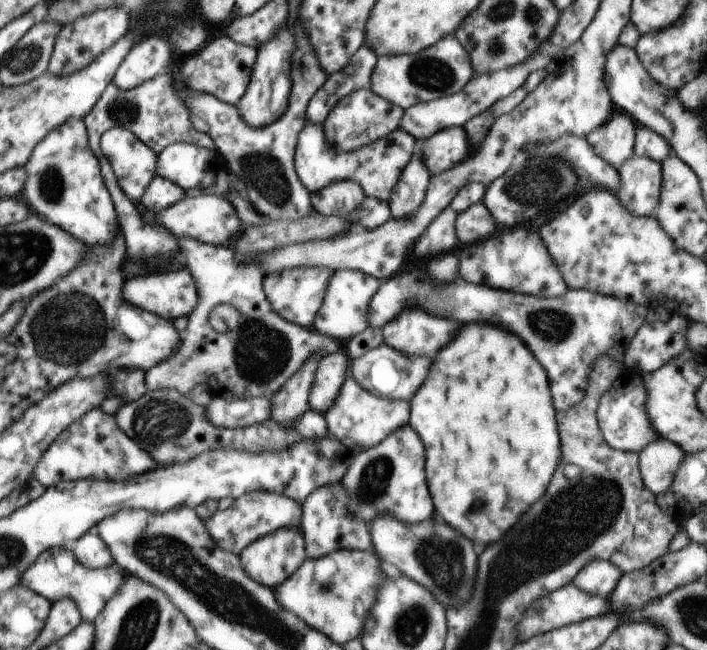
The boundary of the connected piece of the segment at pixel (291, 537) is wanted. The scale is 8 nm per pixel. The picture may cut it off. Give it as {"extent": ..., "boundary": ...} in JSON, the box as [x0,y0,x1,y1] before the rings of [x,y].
{"extent":[239,527,307,589],"boundary":[[[282,527],[273,533],[253,540],[239,554],[243,569],[258,584],[275,589],[281,585],[290,575],[293,575],[307,559],[305,551],[305,538],[298,528]]]}

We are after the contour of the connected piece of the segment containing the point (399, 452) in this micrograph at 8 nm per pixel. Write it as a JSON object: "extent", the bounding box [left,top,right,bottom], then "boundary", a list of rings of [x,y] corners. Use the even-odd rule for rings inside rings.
{"extent":[341,424,434,526],"boundary":[[[409,424],[394,431],[375,447],[366,449],[350,459],[350,464],[345,469],[341,485],[347,494],[347,512],[365,522],[366,526],[381,515],[392,515],[397,521],[411,525],[424,522],[432,516],[432,512],[434,512],[432,498],[428,494],[426,478],[424,478],[424,446]]]}

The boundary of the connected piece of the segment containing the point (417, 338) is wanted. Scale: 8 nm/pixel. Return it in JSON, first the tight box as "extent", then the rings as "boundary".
{"extent":[382,308,460,356],"boundary":[[[420,308],[404,310],[382,329],[383,342],[405,355],[434,356],[450,342],[460,324],[428,316]]]}

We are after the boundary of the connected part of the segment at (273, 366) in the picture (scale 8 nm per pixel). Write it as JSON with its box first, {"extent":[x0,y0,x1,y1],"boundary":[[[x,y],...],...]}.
{"extent":[145,238,338,399],"boundary":[[[195,238],[177,239],[182,260],[186,262],[196,288],[198,304],[191,312],[188,326],[180,334],[180,346],[165,361],[155,364],[147,370],[145,381],[150,391],[174,389],[187,395],[197,384],[207,384],[214,397],[237,399],[242,397],[271,398],[286,381],[320,350],[324,356],[338,350],[338,342],[326,337],[313,328],[301,327],[284,320],[271,306],[262,290],[263,271],[256,264],[236,264],[235,253],[230,249],[210,246]]]}

